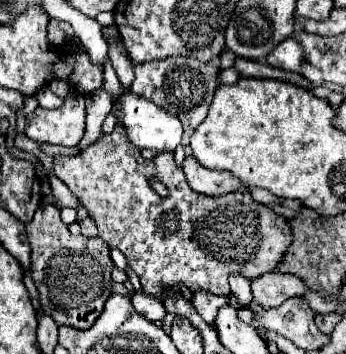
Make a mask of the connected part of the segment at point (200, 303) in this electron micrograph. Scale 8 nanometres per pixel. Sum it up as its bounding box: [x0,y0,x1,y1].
[192,291,228,323]

